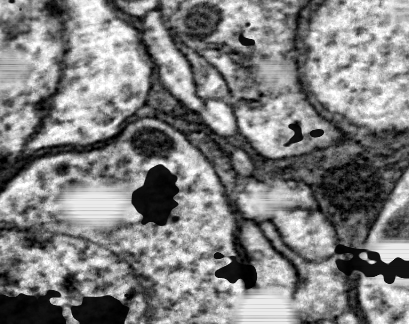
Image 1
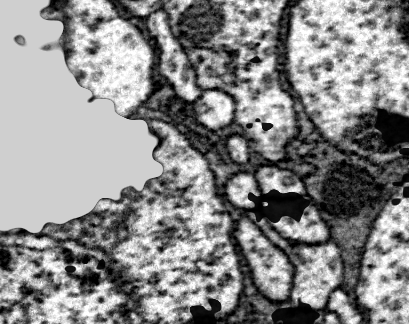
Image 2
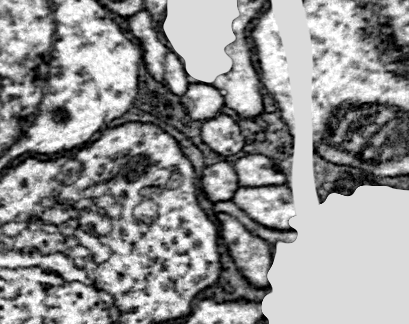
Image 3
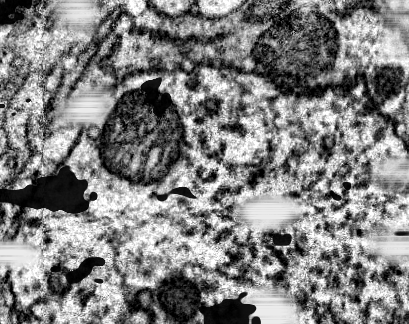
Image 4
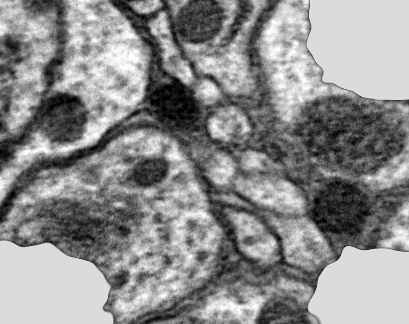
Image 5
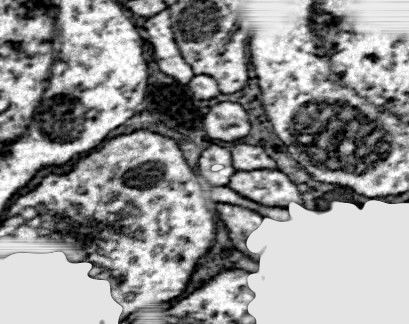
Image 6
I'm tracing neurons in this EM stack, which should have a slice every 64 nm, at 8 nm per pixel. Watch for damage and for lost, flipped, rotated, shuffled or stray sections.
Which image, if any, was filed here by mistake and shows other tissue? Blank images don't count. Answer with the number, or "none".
4

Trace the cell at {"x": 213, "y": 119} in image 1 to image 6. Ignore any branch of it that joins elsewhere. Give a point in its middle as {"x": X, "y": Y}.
{"x": 205, "y": 88}

